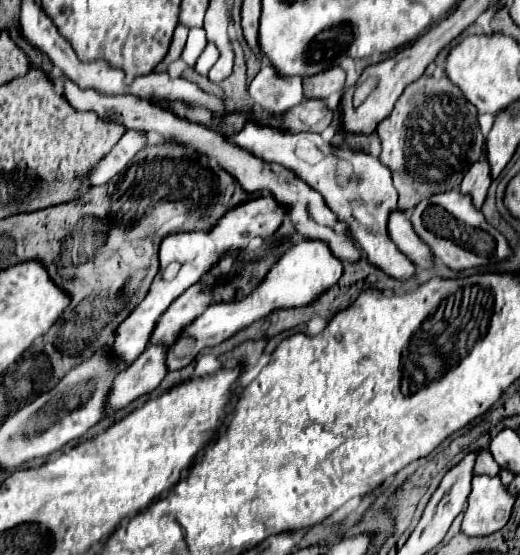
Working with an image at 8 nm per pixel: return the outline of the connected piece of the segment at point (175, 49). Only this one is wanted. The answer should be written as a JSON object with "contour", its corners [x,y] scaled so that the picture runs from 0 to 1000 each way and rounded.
{"contour":[[[342,45],[342,49],[338,49],[338,59],[335,59],[335,70],[331,70],[331,81],[327,81],[327,92],[323,92],[323,99],[315,103],[315,110],[300,121],[300,128],[319,128],[323,117],[327,117],[335,106],[346,103],[350,88],[354,88],[354,77],[358,77],[358,67],[362,67],[362,49]]]}

